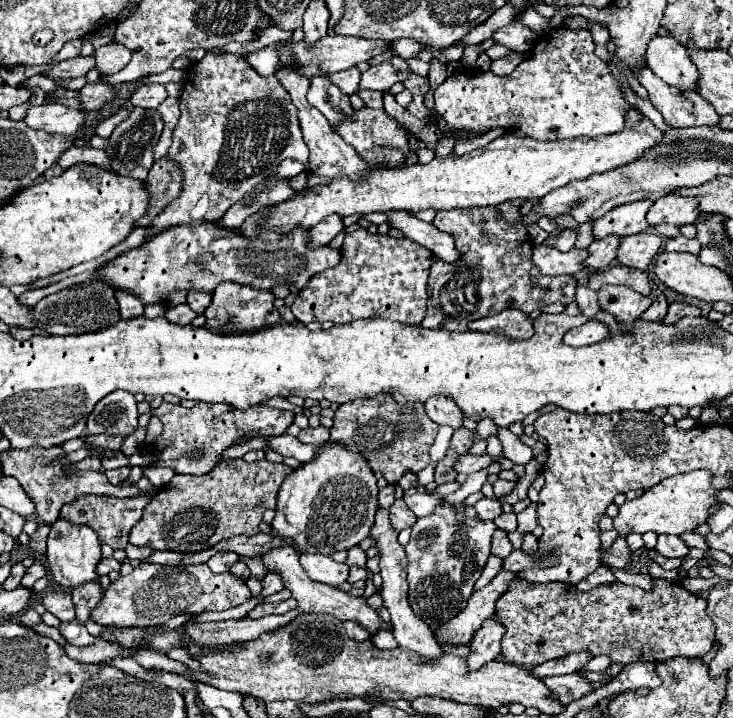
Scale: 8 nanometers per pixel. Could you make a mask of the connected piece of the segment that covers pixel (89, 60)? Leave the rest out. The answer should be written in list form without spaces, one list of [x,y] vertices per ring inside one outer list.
[[[87,55],[87,57],[75,57],[75,59],[67,59],[57,63],[53,69],[47,71],[49,79],[65,79],[65,77],[83,77],[87,75],[91,69],[95,67],[95,57]]]

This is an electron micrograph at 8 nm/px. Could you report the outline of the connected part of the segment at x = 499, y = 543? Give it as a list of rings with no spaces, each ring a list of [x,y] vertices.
[[[497,529],[497,531],[493,533],[493,547],[491,547],[491,553],[493,553],[495,557],[505,559],[505,557],[509,557],[511,551],[513,551],[513,545],[511,545],[511,541],[507,539],[507,533],[501,531],[501,529]]]

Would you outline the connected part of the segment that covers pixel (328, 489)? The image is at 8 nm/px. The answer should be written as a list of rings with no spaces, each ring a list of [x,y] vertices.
[[[329,439],[317,447],[315,459],[301,463],[285,477],[279,495],[277,511],[271,523],[273,535],[291,537],[301,551],[323,553],[347,551],[369,535],[377,511],[377,479],[359,453],[349,453],[343,445],[333,445]]]

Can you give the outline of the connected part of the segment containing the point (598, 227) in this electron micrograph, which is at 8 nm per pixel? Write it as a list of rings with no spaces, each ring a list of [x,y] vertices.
[[[633,201],[633,203],[619,205],[617,209],[611,209],[609,213],[605,213],[605,217],[595,221],[593,225],[595,239],[607,237],[611,233],[619,237],[627,237],[627,235],[637,235],[647,231],[649,223],[645,219],[645,213],[651,205],[653,205],[651,201]]]

